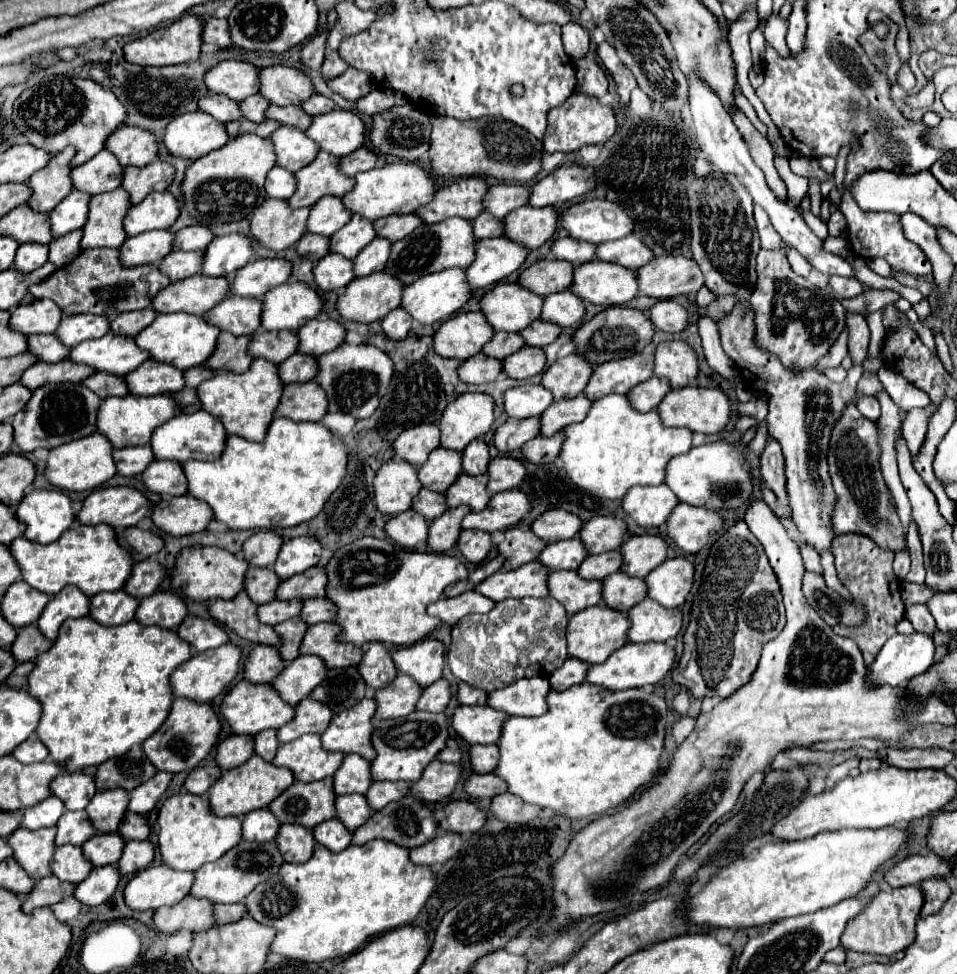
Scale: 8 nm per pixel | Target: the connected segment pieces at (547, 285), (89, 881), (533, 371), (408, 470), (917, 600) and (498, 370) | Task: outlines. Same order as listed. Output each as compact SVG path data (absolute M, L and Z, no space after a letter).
M538 260L520 276L520 284L528 286L534 294L548 296L570 288L574 264L566 260Z
M116 866L94 868L90 876L76 886L74 898L78 898L82 904L98 906L112 898L120 880L122 880L122 874L118 872Z
M524 346L504 360L504 372L514 380L528 380L540 374L546 366L546 354L542 348Z
M388 460L376 474L374 482L374 500L376 508L382 514L400 514L406 508L410 510L414 496L420 492L422 484L418 480L418 470L404 460Z
M901 581L901 597L904 606L914 606L914 604L926 604L936 592L934 590L928 590L928 586L925 583L917 584Z
M480 352L480 354L464 360L458 374L460 374L462 382L488 384L488 382L494 382L502 374L502 360L490 358Z

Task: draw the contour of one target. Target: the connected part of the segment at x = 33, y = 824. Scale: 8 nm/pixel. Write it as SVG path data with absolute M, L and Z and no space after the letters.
M50 796L44 802L30 806L28 810L22 810L22 826L28 830L38 830L46 826L56 826L58 818L64 814L64 804L60 798Z

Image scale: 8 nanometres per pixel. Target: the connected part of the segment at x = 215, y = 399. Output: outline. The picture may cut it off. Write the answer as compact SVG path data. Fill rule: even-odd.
M254 358L250 370L242 374L218 372L214 378L202 382L198 388L198 396L202 400L202 406L212 416L220 418L220 422L224 422L226 430L232 436L240 436L252 442L262 442L274 418L282 390L284 390L284 382L278 376L278 364L264 358Z

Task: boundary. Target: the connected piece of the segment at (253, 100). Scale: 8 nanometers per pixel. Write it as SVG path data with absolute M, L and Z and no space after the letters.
M254 94L254 96L250 96L250 98L240 102L242 116L252 120L252 122L262 122L264 120L264 112L266 112L268 106L270 106L270 102L260 94Z

